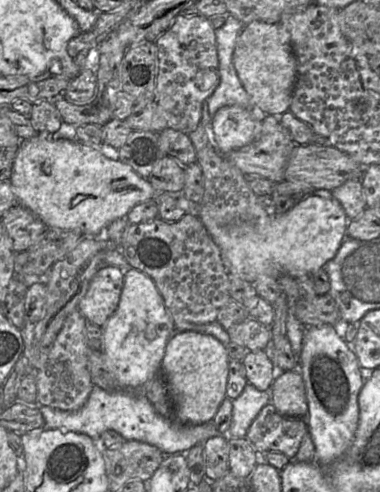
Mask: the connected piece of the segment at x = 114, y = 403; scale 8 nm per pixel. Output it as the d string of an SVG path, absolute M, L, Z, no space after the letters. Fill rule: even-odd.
M93 386L87 401L77 410L64 411L45 405L39 405L38 408L47 429L69 430L86 434L92 439L100 439L105 430L111 429L121 434L126 441L136 440L153 445L165 456L186 454L192 447L203 444L209 438L223 436L215 428L213 421L201 425L184 425L162 417L144 396L127 391L108 392L98 386Z

